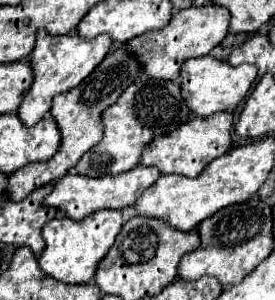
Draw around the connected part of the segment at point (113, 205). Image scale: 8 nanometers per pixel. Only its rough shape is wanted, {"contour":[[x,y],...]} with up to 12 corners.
{"contour":[[137,165],[101,179],[67,173],[43,205],[81,221],[125,209],[159,177]]}

